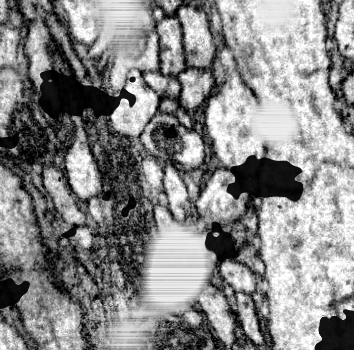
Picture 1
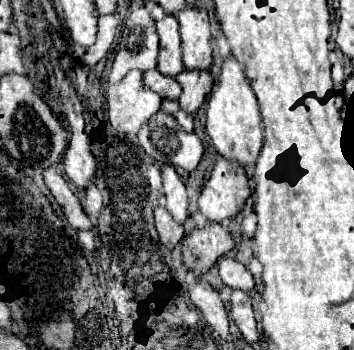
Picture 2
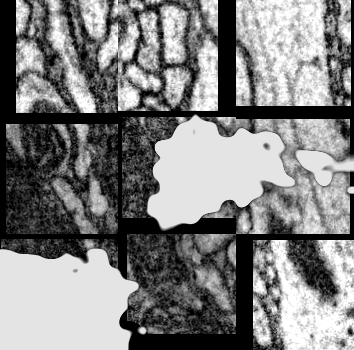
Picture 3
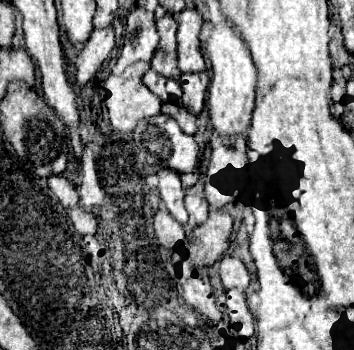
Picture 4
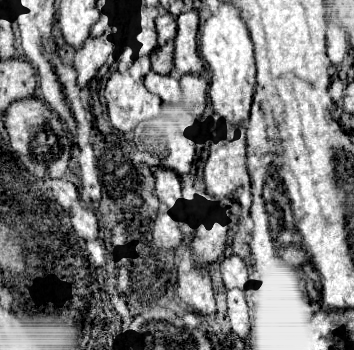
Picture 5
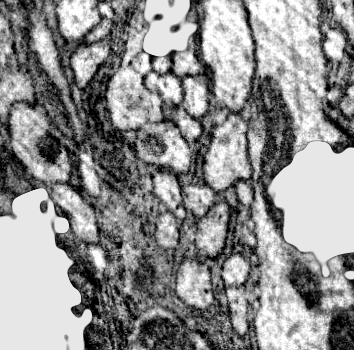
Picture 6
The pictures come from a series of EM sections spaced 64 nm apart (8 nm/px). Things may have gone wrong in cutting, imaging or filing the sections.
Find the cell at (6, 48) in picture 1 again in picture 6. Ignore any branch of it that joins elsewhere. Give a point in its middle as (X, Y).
(7, 87)

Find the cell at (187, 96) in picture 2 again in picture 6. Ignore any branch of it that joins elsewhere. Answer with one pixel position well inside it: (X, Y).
(196, 89)

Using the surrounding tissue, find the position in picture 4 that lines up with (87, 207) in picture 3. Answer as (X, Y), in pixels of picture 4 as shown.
(81, 200)

